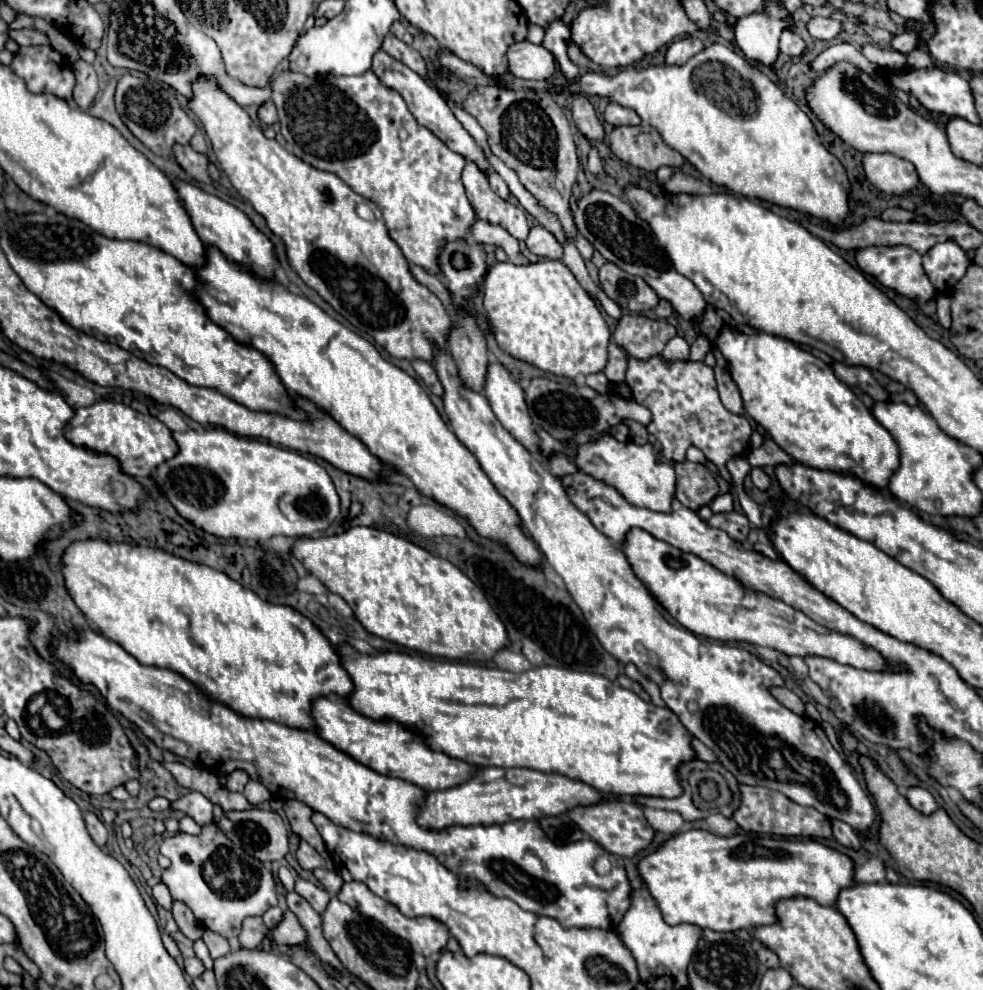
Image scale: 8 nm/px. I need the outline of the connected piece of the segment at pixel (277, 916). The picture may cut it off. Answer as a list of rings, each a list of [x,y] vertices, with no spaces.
[[[272,907],[264,913],[262,918],[266,926],[272,929],[283,919],[283,910],[279,907]]]

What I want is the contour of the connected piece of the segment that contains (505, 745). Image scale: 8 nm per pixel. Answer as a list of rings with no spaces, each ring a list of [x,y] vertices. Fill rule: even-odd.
[[[340,646],[340,658],[342,664],[346,668],[346,672],[350,674],[352,682],[354,682],[354,692],[348,698],[350,706],[356,712],[362,712],[364,716],[370,716],[372,720],[382,720],[382,718],[390,718],[396,720],[420,734],[424,734],[426,744],[430,744],[430,748],[446,752],[452,758],[460,758],[464,762],[476,764],[476,766],[520,766],[520,768],[532,768],[532,770],[540,770],[540,772],[560,772],[564,776],[570,776],[574,780],[582,780],[606,794],[614,794],[614,796],[662,796],[662,798],[674,798],[682,794],[682,788],[678,784],[678,776],[674,776],[674,768],[678,768],[678,764],[682,764],[682,760],[692,760],[694,758],[694,750],[690,746],[692,736],[688,734],[688,730],[680,724],[678,716],[668,710],[668,708],[658,708],[650,702],[644,702],[640,696],[636,696],[634,692],[620,688],[616,682],[610,682],[608,678],[600,676],[600,674],[588,674],[588,672],[576,672],[576,670],[566,670],[566,668],[558,668],[558,666],[538,666],[538,668],[530,668],[526,672],[506,672],[506,670],[498,670],[498,668],[488,668],[488,666],[476,666],[476,664],[464,664],[464,662],[450,662],[450,660],[430,660],[426,656],[420,654],[404,654],[404,652],[382,652],[380,656],[370,656],[370,654],[360,654],[356,652],[352,646]],[[660,724],[668,724],[670,732],[660,730]]]

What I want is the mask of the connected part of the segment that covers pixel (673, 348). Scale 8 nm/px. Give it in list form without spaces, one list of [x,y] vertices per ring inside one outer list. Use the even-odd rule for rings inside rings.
[[[674,336],[674,338],[666,344],[662,356],[664,356],[666,360],[686,360],[686,358],[690,356],[690,346],[688,346],[688,342],[686,342],[682,336]]]

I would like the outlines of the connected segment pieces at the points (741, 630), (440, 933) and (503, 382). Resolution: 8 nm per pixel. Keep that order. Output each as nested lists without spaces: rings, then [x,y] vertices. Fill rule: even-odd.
[[[632,528],[626,534],[626,540],[620,550],[624,552],[636,578],[648,588],[648,592],[668,610],[672,618],[676,618],[684,628],[698,636],[722,642],[744,640],[750,644],[774,648],[786,656],[826,656],[838,660],[840,664],[850,664],[854,668],[864,670],[886,668],[886,662],[878,652],[866,648],[852,636],[836,634],[816,624],[806,614],[790,608],[782,600],[770,598],[748,588],[744,590],[742,584],[718,572],[712,564],[682,550],[678,554],[678,548],[658,538],[652,538],[652,534],[648,534],[646,530]]]
[[[344,884],[344,886],[342,886],[342,900],[344,900],[346,904],[350,904],[350,908],[354,908],[356,912],[360,912],[360,914],[364,914],[364,916],[368,916],[368,918],[378,920],[384,928],[388,928],[388,930],[394,932],[396,936],[402,936],[402,938],[412,946],[412,950],[414,950],[416,954],[422,954],[422,956],[436,954],[436,952],[440,952],[440,950],[446,946],[446,942],[448,942],[448,938],[450,938],[448,928],[446,928],[442,922],[438,922],[438,920],[434,920],[434,918],[408,918],[408,916],[404,916],[396,906],[392,906],[392,904],[388,904],[386,900],[382,900],[380,896],[372,894],[372,892],[368,890],[368,886],[364,886],[364,884],[356,886],[356,890],[352,890],[352,888],[348,888],[348,886]]]
[[[492,362],[488,366],[484,396],[488,398],[500,424],[526,450],[530,450],[532,454],[538,454],[540,452],[540,438],[536,434],[534,422],[532,422],[528,406],[524,402],[522,388],[500,362]]]

